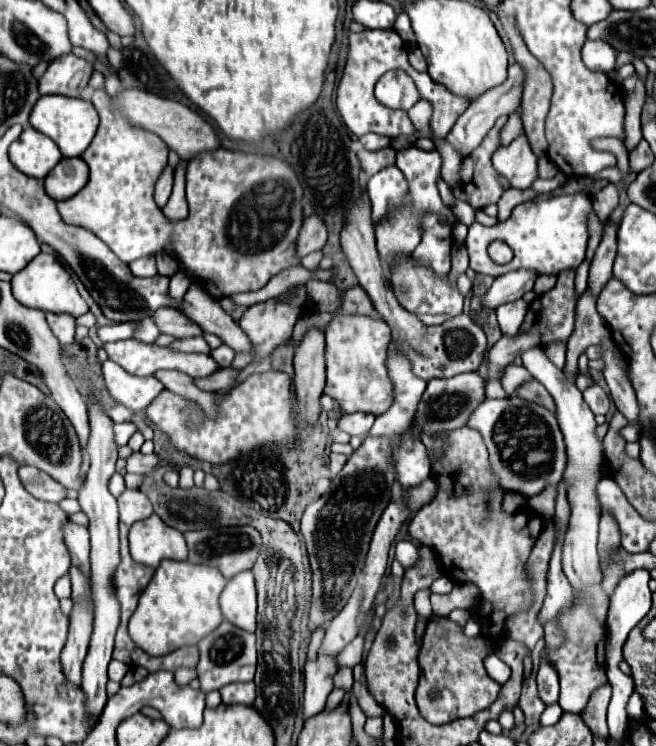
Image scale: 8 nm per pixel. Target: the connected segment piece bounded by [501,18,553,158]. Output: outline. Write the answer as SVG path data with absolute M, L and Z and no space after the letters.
M511 18L507 20L501 20L505 30L507 30L507 36L511 40L511 46L513 46L513 54L515 54L515 60L527 70L527 82L525 82L525 92L523 92L523 104L521 104L521 116L523 116L523 126L525 126L525 134L527 134L527 140L529 140L529 146L533 150L533 154L537 158L545 156L547 152L547 140L545 140L545 134L543 134L543 124L545 124L545 116L549 112L549 100L551 100L551 92L553 92L553 84L551 84L551 76L549 72L539 64L539 60L535 60L535 56L531 56L531 52L527 50L527 46L523 44L523 38L515 32L515 24L511 24Z

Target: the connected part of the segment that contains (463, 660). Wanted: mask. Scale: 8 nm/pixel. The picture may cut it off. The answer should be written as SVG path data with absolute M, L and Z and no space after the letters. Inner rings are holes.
M431 616L427 622L425 636L419 648L419 686L415 692L415 702L421 716L429 724L447 724L459 718L473 716L479 710L489 708L499 694L499 684L493 682L485 668L483 660L495 650L495 642L487 636L469 638L463 634L463 628L445 616ZM483 654L483 656L481 656Z

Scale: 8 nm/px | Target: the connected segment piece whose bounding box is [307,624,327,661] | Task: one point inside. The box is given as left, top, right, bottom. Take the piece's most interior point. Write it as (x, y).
(317, 637)

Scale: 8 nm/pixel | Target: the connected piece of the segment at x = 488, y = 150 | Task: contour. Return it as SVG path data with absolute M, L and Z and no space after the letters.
M507 116L499 118L495 126L489 130L485 140L461 162L461 184L469 194L473 208L485 208L487 204L497 204L503 194L503 186L499 182L499 174L491 166L491 154L501 146L499 132L503 130Z

